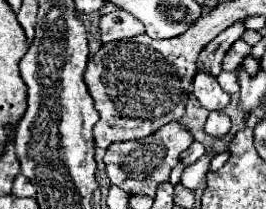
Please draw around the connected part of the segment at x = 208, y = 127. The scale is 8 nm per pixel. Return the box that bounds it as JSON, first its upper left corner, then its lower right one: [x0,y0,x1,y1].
[204,112,230,136]

